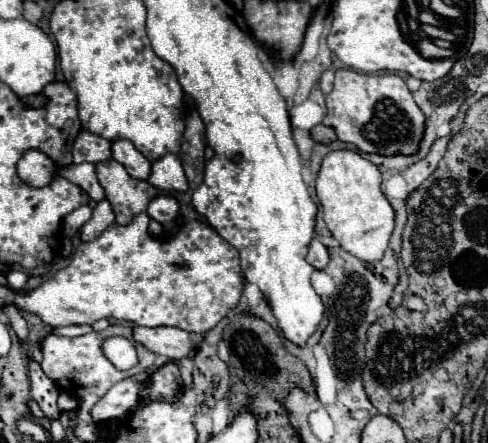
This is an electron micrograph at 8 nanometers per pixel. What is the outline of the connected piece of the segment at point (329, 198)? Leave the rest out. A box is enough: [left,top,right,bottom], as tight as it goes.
[317,151,395,263]

